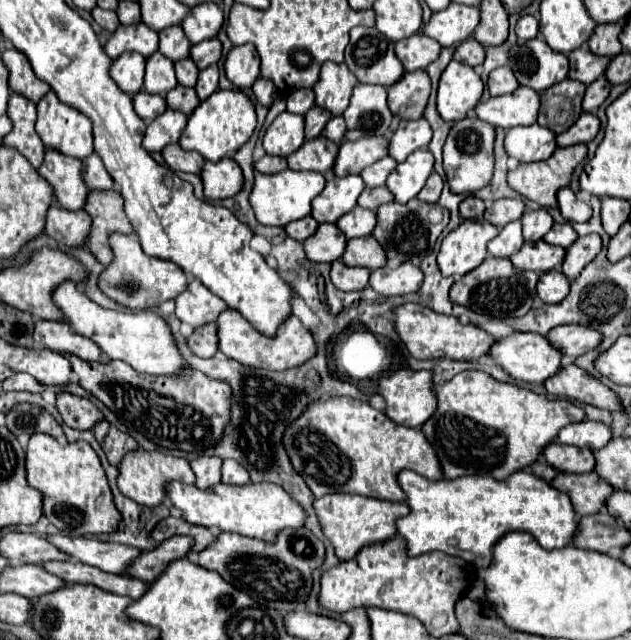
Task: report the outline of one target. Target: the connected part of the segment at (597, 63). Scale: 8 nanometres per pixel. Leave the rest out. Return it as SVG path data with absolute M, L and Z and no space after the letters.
M578 48L570 52L568 58L570 58L568 78L584 82L584 84L592 84L598 76L602 76L612 60L608 56L596 56L588 48Z

